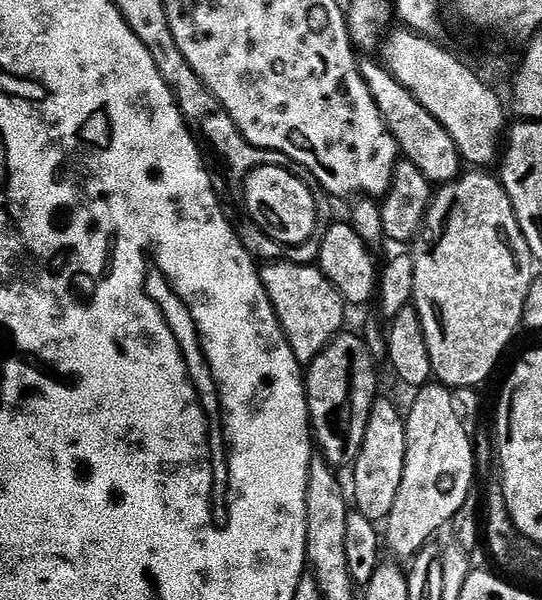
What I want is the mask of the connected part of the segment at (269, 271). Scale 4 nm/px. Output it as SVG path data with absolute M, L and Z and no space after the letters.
M277 261L274 265L262 264L259 272L293 352L294 362L302 367L308 366L342 332L347 306L341 292L326 279L316 264L296 265L293 261Z

